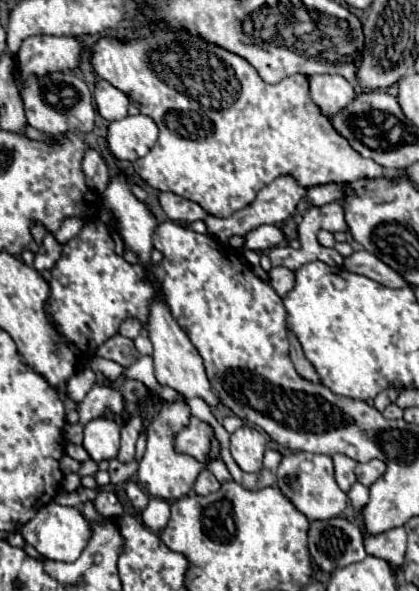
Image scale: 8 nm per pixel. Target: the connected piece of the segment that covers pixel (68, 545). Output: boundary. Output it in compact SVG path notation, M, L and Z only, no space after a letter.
M49 503L47 507L39 509L39 513L31 521L27 521L27 525L23 525L21 535L43 557L47 557L51 561L71 563L85 549L85 545L87 545L87 541L91 537L91 523L75 507L63 507L63 505L57 505L57 503Z

